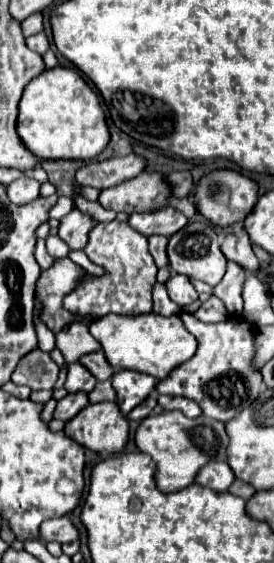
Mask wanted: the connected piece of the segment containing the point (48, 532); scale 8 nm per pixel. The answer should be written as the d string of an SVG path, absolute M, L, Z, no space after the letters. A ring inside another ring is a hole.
M68 517L48 519L40 525L40 541L44 541L44 543L50 543L50 541L70 543L76 539L78 539L78 531Z

